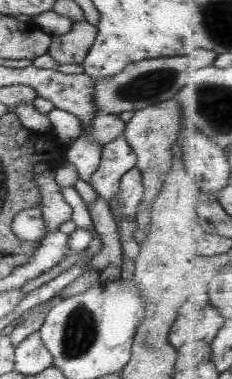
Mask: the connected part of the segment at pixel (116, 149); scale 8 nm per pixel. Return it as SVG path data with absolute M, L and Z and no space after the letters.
M124 135L101 148L100 165L89 184L111 208L117 206L116 195L120 191L120 179L128 170L136 167L136 162L136 154L126 142Z

